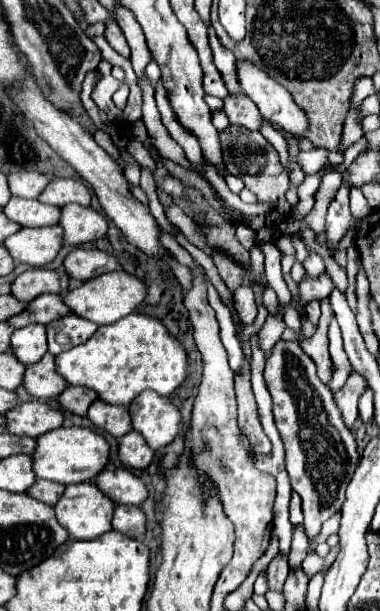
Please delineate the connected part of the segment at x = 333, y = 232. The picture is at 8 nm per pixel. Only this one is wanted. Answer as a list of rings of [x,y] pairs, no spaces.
[[[342,185],[336,199],[328,207],[326,237],[332,245],[336,245],[344,237],[348,227],[352,225],[352,213],[350,213],[350,207],[348,207],[348,191],[350,189],[346,185]]]

